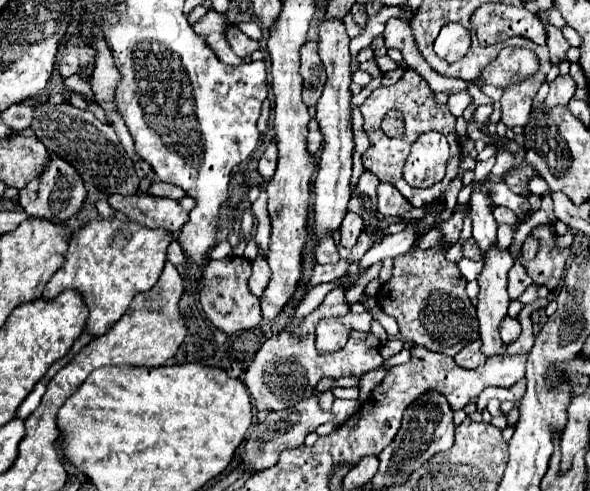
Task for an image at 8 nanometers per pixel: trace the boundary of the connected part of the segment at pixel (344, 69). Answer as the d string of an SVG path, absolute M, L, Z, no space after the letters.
M324 18L318 28L318 54L324 64L324 70L328 74L328 80L324 84L324 92L316 104L316 118L320 122L320 130L324 134L324 148L320 154L320 164L318 164L318 176L314 182L314 234L316 234L316 244L320 242L322 236L332 234L340 224L346 214L348 202L350 202L350 174L352 174L352 148L354 148L354 138L352 138L352 114L350 114L350 52L348 52L350 38L346 34L346 28L342 20L336 18Z

